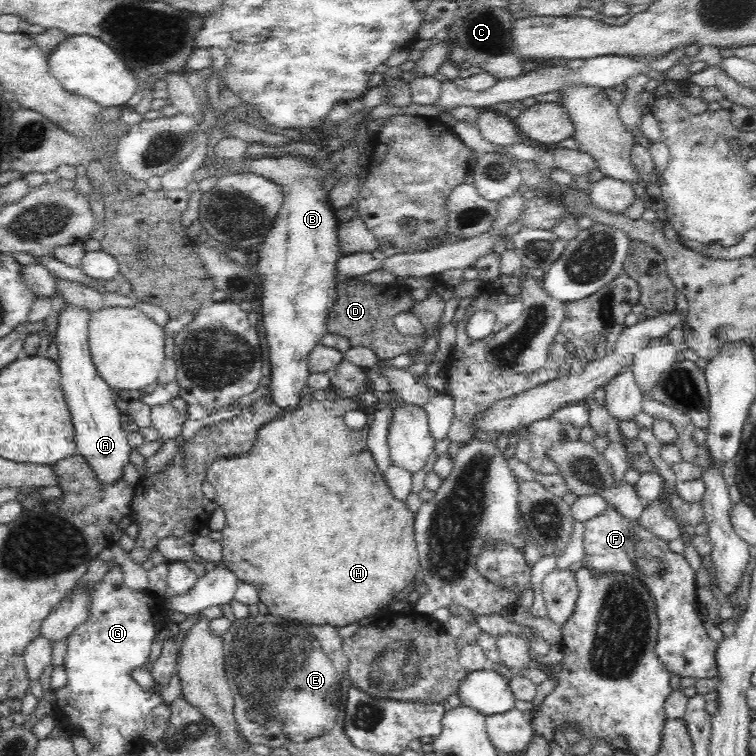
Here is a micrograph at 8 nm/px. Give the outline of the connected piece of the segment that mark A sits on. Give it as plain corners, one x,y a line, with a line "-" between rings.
68,303
60,312
54,340
59,350
61,389
75,426
77,454
84,457
97,484
112,486
122,478
124,466
129,463
129,454
133,448
128,445
126,431
120,423
121,412
115,405
114,389
108,386
94,366
88,343
90,319
91,311
87,308

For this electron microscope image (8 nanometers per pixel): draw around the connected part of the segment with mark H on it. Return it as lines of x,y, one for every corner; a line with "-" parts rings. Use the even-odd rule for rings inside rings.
351,398
335,400
305,400
296,408
284,410
274,421
264,425
258,432
253,447
246,454
238,457
230,456
214,461
208,468
205,481
216,489
215,501
225,513
225,525
222,533
222,565
228,567
236,578
242,582
254,585
259,592
259,600
266,604
272,616
284,617
293,621
310,625
348,626
361,618
378,616
382,609
387,608
392,598
414,581
419,568
419,552
416,548
414,513
408,505
391,493
386,479
373,459
367,445
367,436
373,421
373,413
367,409
367,422
355,430
346,425
344,416
350,410
364,410
-
302,518
308,518
302,522

